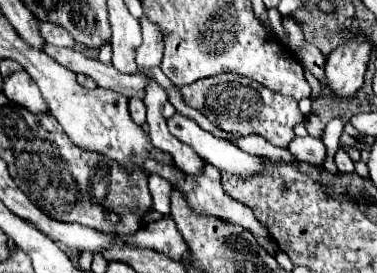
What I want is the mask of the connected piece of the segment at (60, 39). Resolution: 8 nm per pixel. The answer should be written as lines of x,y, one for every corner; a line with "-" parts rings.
49,21
39,23
39,31
41,31
41,37
43,37
47,43
51,43
51,45
69,47
69,49
75,49
75,45
77,45
77,41
75,41
63,27
59,27
59,25
55,25
55,23
49,23

